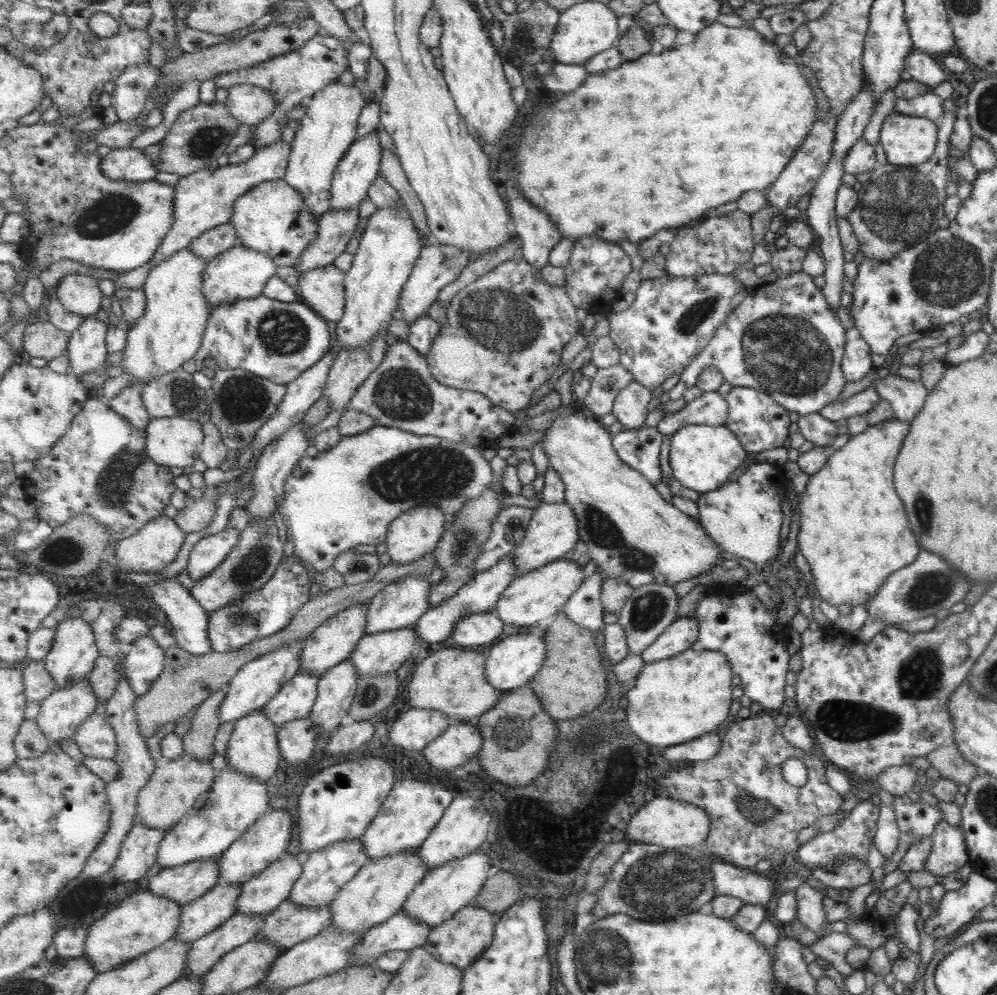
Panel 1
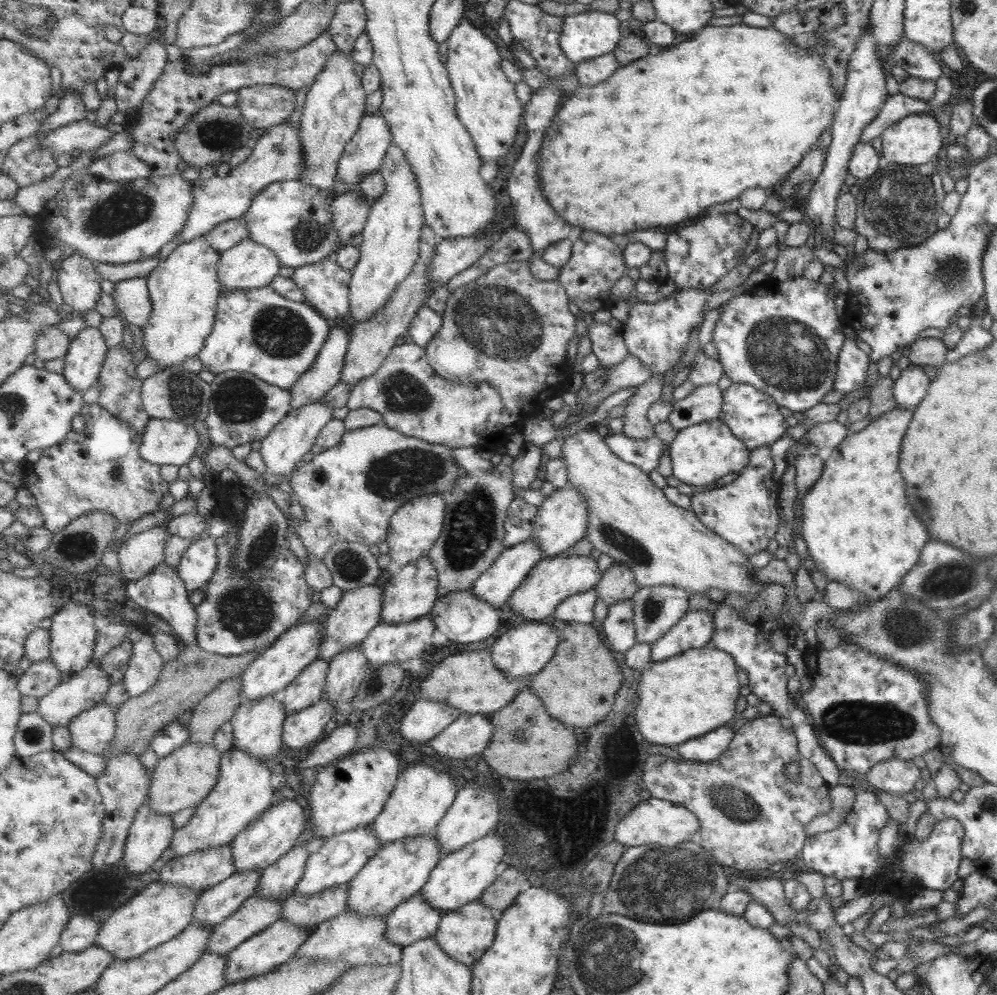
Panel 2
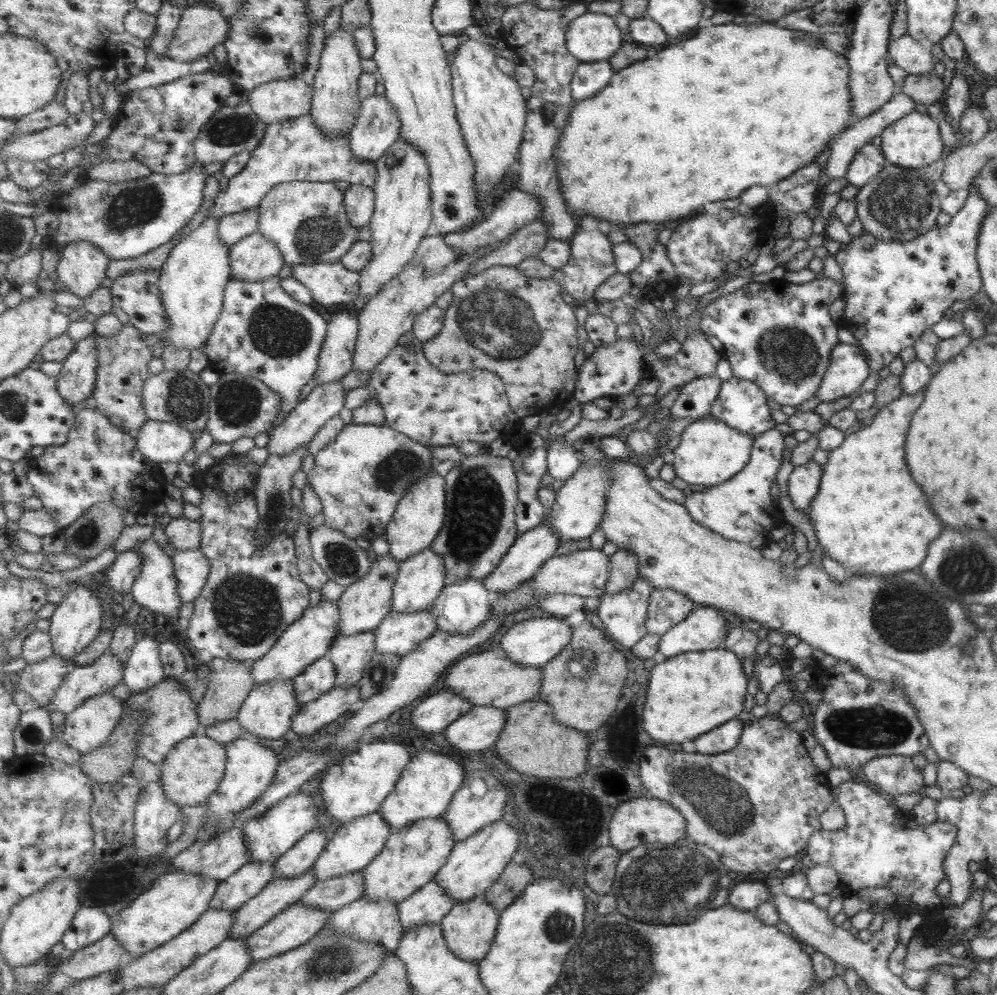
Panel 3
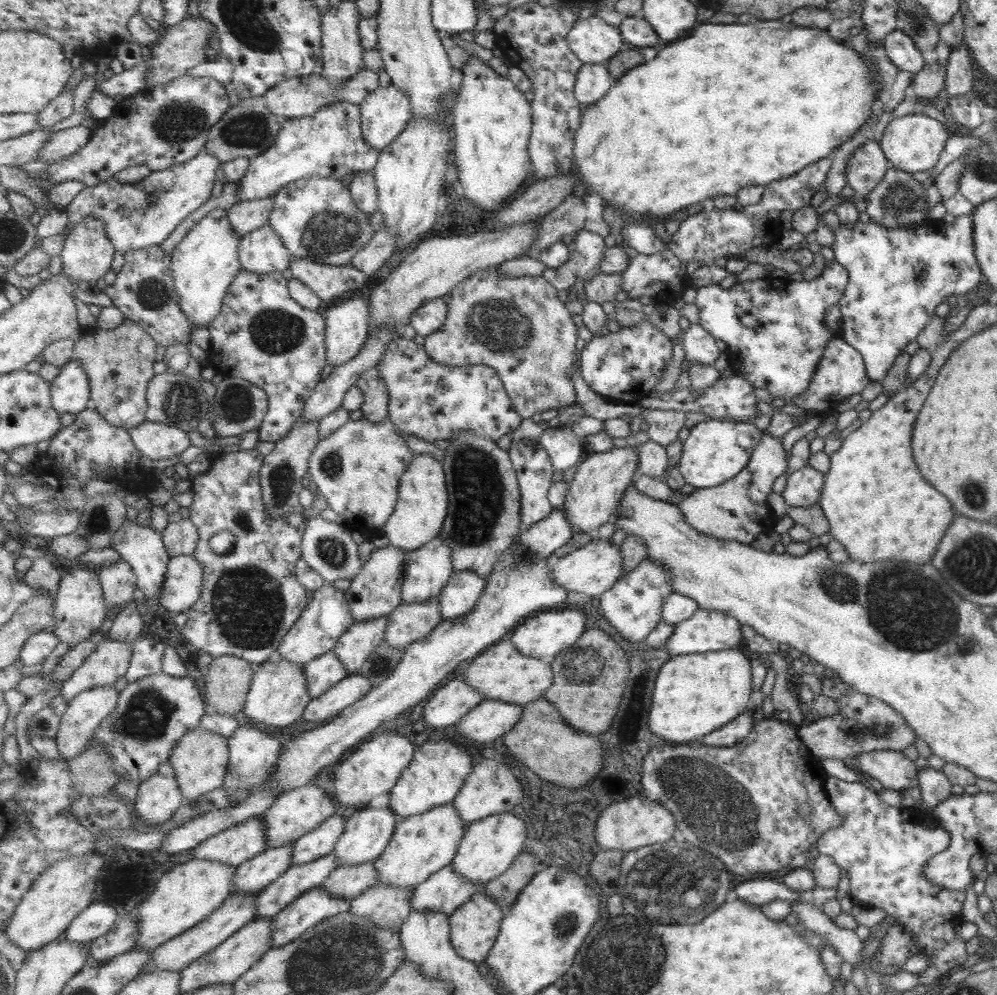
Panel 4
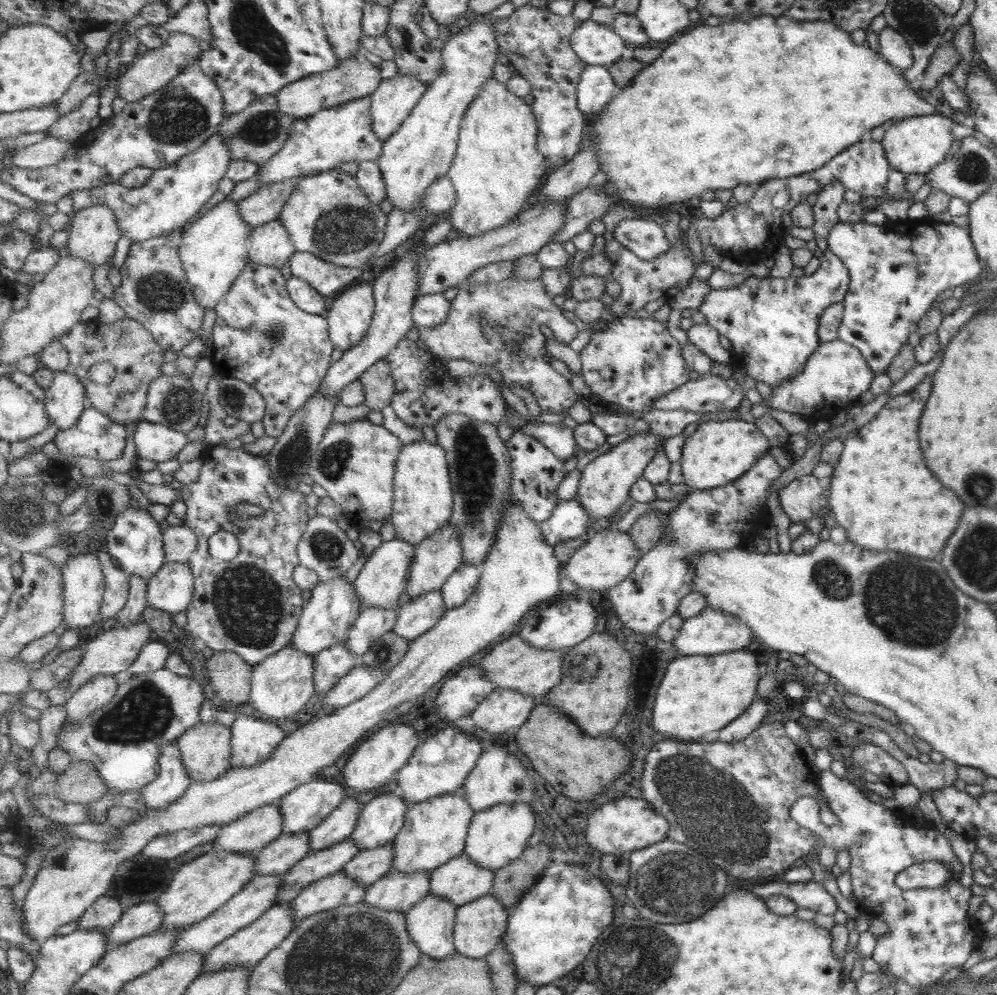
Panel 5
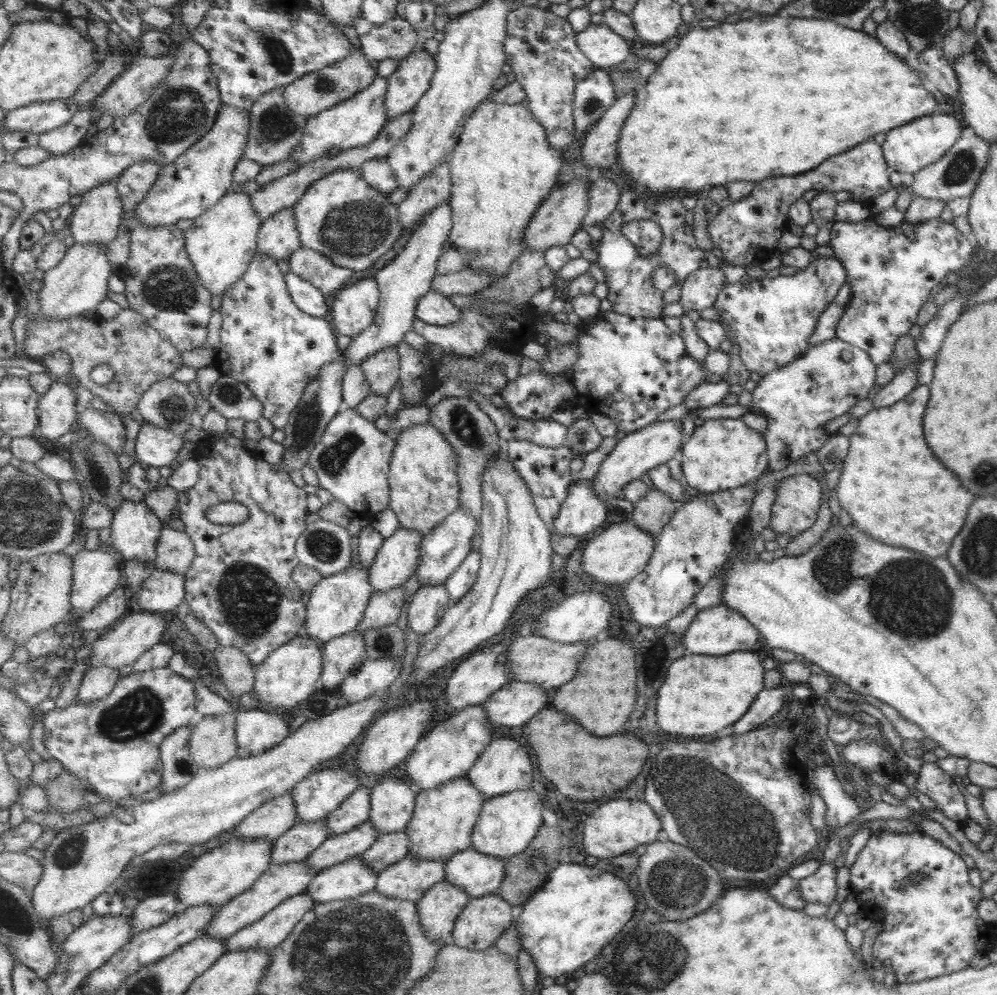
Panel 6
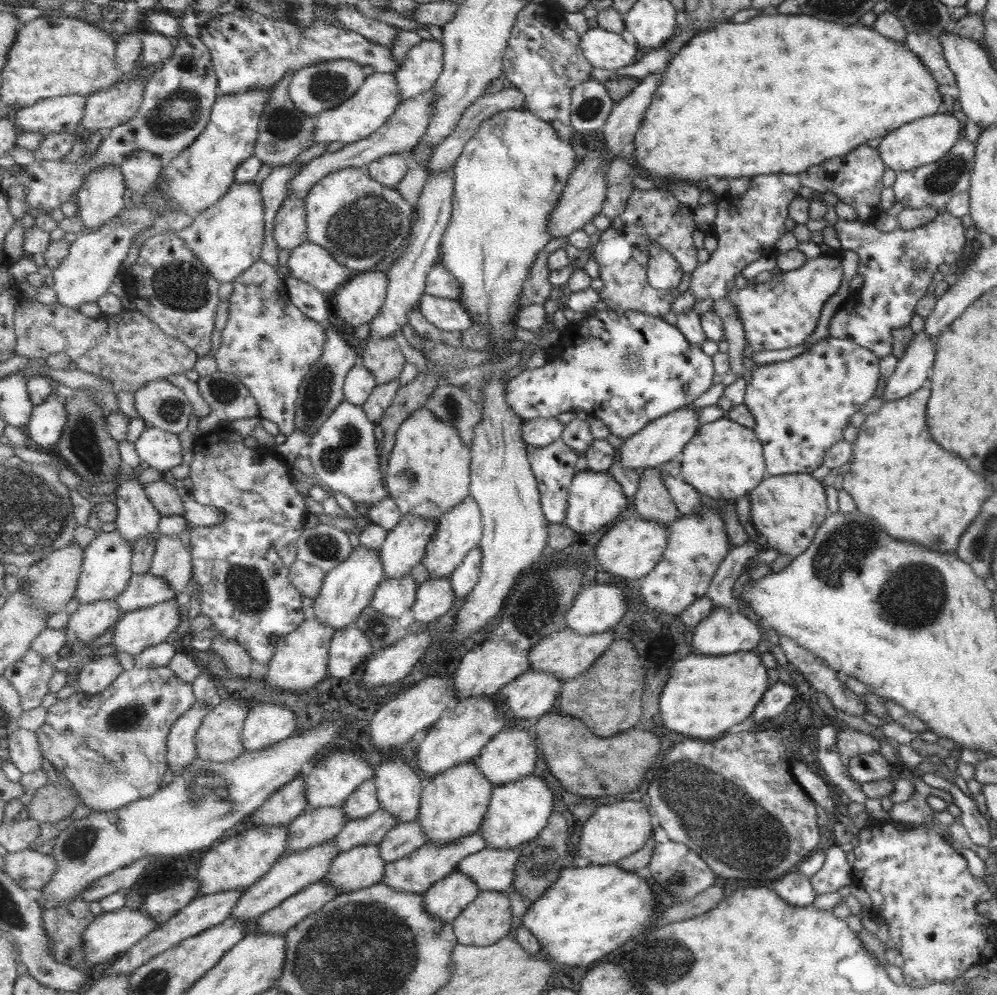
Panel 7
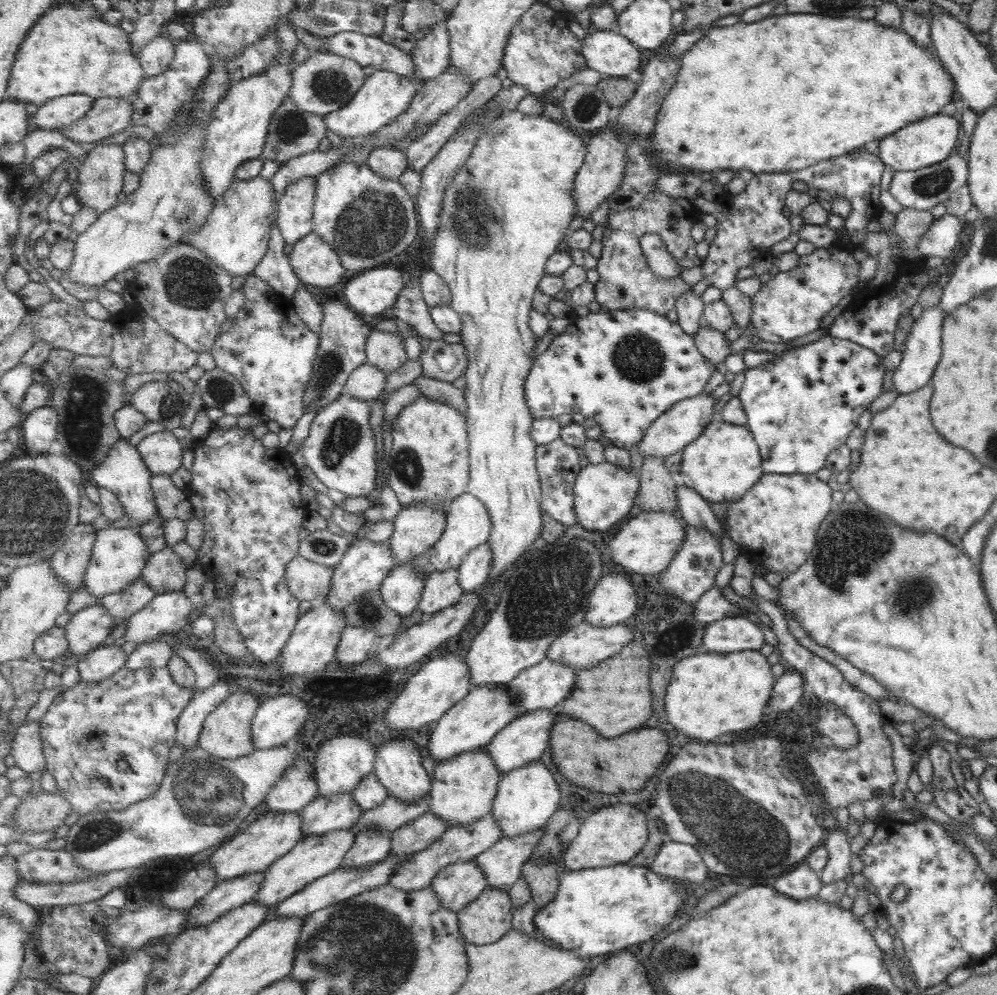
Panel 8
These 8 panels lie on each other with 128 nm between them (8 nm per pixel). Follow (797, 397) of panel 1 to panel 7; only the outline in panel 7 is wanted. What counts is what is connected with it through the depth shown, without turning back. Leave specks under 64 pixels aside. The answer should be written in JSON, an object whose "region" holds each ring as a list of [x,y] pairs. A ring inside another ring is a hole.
{"region":[[[838,254],[808,258],[799,268],[780,271],[763,283],[751,281],[743,288],[733,287],[725,298],[734,304],[744,330],[747,346],[743,356],[751,358],[762,350],[783,350],[802,344],[813,332],[821,306],[839,288],[842,276]]]}

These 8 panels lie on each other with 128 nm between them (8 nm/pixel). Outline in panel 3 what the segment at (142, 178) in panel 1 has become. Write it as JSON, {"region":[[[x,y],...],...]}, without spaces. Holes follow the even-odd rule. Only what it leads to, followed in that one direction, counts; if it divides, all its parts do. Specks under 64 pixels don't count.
{"region":[[[114,160],[111,162],[95,163],[90,167],[88,176],[93,180],[100,180],[110,183],[137,180],[149,176],[152,170],[142,162],[133,160]]]}

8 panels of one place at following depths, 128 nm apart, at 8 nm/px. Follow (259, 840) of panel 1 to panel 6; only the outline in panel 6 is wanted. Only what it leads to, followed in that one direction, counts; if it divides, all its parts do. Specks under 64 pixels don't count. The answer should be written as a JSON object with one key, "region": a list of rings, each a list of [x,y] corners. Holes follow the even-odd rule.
{"region":[[[341,765],[312,772],[311,775],[306,776],[291,790],[291,794],[296,800],[298,820],[306,823],[315,823],[318,820],[327,819],[359,787],[359,776],[353,774],[353,772],[348,772]]]}

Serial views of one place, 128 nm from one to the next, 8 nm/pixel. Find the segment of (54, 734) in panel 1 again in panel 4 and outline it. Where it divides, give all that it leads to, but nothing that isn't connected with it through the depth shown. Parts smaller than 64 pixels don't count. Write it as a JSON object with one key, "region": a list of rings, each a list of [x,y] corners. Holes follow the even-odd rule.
{"region":[[[108,634],[100,636],[98,647],[87,660],[62,684],[62,695],[67,701],[79,696],[85,690],[98,686],[113,686],[121,676],[126,676],[132,661],[132,646],[124,642],[113,640]]]}

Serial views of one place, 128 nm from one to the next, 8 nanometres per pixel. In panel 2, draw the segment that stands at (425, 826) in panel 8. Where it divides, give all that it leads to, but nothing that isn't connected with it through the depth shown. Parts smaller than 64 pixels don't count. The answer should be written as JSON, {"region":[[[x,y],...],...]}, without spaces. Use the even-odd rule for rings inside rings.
{"region":[[[349,883],[341,884],[337,888],[319,892],[315,896],[293,894],[289,899],[282,901],[279,920],[291,922],[295,926],[315,930],[327,920],[333,920],[348,909]]]}

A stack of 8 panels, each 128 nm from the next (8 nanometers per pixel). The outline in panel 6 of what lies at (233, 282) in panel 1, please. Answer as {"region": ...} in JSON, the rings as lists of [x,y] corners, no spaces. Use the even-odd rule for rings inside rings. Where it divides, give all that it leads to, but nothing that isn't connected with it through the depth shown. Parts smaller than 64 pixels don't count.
{"region":[[[285,207],[262,222],[258,244],[262,253],[277,260],[289,260],[303,246],[293,209]]]}

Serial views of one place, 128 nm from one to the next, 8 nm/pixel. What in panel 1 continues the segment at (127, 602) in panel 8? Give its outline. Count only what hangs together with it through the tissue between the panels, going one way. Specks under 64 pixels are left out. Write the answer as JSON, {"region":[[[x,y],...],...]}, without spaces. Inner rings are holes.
{"region":[[[230,521],[228,524],[223,531],[202,538],[192,548],[188,556],[186,571],[193,583],[215,571],[228,558],[233,547],[239,544],[243,532],[237,530]]]}

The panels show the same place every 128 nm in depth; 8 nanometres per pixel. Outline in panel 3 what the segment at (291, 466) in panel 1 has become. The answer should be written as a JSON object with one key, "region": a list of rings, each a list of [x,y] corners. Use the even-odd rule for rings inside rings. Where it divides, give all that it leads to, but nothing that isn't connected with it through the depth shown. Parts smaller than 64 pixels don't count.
{"region":[[[341,381],[315,386],[306,399],[287,416],[287,419],[268,434],[270,442],[266,447],[269,450],[269,455],[289,456],[291,452],[296,451],[296,448],[309,446],[317,432],[343,410],[345,400],[345,389]]]}

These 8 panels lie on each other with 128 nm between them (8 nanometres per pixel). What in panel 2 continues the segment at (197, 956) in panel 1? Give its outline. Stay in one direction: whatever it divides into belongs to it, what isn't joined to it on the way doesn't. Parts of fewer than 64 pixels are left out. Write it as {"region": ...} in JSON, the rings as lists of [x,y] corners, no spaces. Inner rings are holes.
{"region":[[[255,895],[245,900],[241,908],[213,929],[205,954],[228,956],[237,946],[277,923],[281,907],[283,904],[277,900],[267,900]]]}

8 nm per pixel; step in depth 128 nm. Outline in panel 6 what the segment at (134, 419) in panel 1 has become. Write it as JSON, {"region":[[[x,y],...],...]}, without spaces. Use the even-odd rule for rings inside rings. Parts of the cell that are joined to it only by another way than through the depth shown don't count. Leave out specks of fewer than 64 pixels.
{"region":[[[125,310],[121,315],[117,315],[115,319],[106,319],[105,316],[97,314],[95,318],[87,318],[77,315],[71,319],[48,319],[43,316],[43,312],[25,326],[26,337],[24,338],[23,354],[31,359],[39,357],[44,358],[49,353],[56,351],[66,351],[72,358],[72,374],[77,382],[88,389],[92,394],[99,397],[109,412],[115,413],[121,417],[130,415],[131,412],[137,410],[141,400],[144,398],[145,392],[160,380],[172,377],[184,365],[184,357],[182,352],[174,346],[172,342],[165,340],[160,332],[149,324],[149,321],[141,314],[141,312],[133,310]],[[106,364],[114,371],[113,380],[106,385],[99,385],[91,380],[91,372],[99,366]]]}

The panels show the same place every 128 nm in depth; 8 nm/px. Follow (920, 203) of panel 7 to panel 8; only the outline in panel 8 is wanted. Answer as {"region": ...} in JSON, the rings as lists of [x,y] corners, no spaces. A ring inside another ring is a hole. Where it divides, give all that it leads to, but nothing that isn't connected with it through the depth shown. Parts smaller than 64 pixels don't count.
{"region":[[[954,149],[945,160],[941,160],[937,164],[910,171],[894,171],[888,191],[902,208],[929,211],[936,204],[943,203],[951,192],[960,188],[961,185],[965,185],[967,175],[967,163]]]}

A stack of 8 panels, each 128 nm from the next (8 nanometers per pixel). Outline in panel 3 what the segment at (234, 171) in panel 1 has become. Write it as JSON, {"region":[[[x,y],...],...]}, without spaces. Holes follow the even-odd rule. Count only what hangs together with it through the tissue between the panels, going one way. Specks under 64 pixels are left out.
{"region":[[[313,118],[285,119],[268,124],[263,142],[252,152],[247,166],[229,180],[227,188],[217,192],[217,198],[206,214],[207,218],[236,212],[251,211],[260,206],[269,191],[279,184],[293,181],[333,182],[343,180],[351,185],[360,184],[375,189],[376,163],[359,160],[351,150],[350,134],[330,137]]]}

